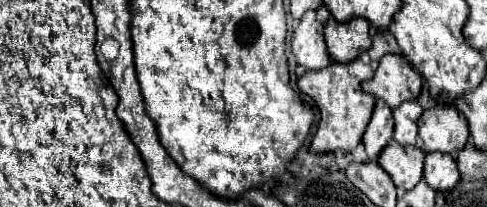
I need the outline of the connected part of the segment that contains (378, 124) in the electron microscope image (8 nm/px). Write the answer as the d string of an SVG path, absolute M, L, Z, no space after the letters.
M376 101L372 119L370 119L370 123L366 127L366 133L362 137L362 143L366 147L366 153L368 153L368 157L372 161L376 161L378 155L380 155L380 151L390 143L392 131L394 131L392 109L386 103Z

